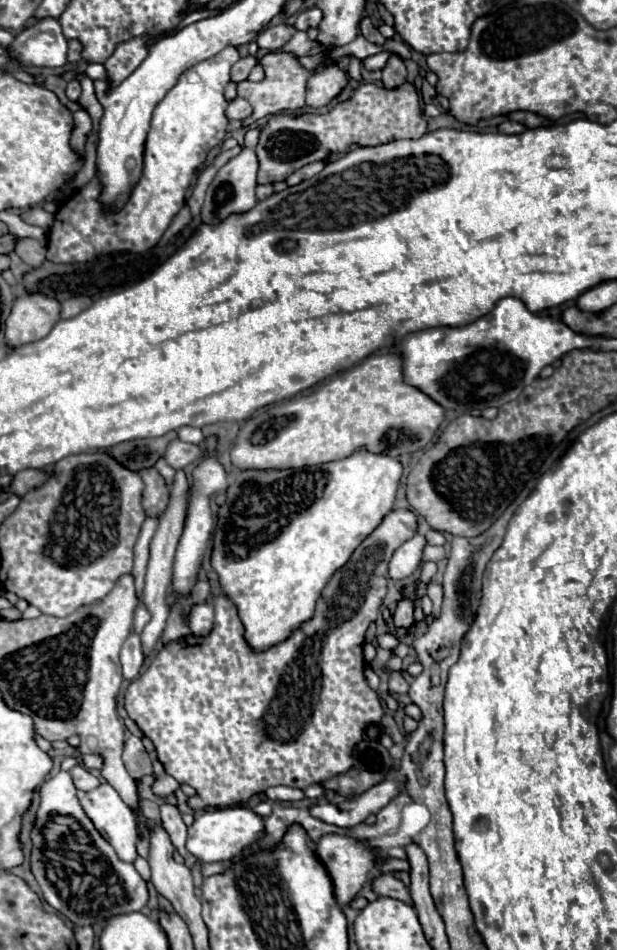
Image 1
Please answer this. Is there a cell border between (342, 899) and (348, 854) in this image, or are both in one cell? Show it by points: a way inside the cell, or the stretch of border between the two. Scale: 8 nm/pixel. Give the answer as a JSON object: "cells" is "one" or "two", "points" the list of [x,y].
{"cells":"one","points":[[351,872]]}

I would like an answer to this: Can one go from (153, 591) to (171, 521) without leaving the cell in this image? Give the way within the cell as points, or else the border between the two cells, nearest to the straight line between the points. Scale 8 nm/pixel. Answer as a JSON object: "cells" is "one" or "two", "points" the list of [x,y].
{"cells":"one","points":[[152,585],[165,529]]}

